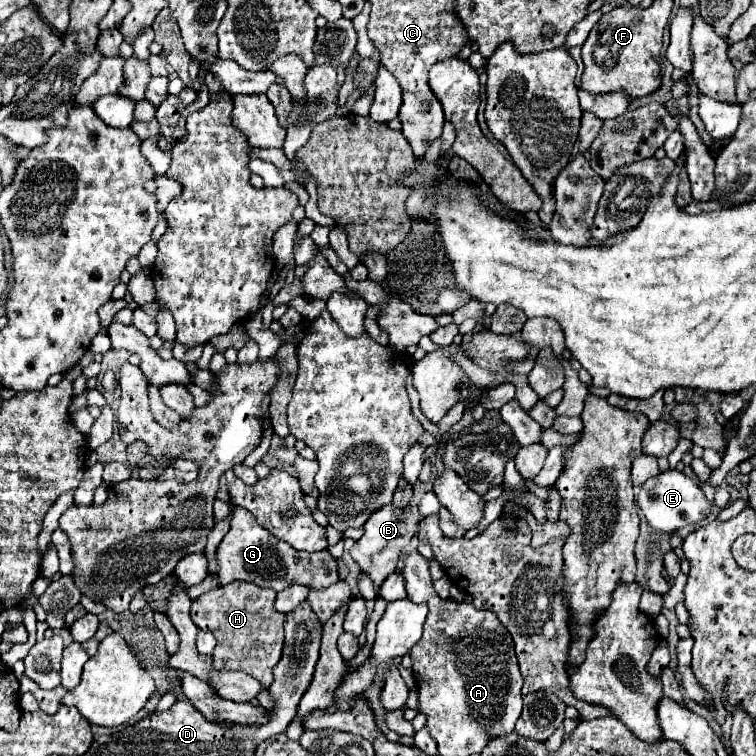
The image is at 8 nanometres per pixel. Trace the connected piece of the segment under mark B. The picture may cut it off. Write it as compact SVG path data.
M392 504L376 510L368 522L364 524L364 536L352 546L350 554L352 558L356 560L356 564L366 572L370 574L372 582L374 582L374 590L376 590L376 598L380 596L380 586L384 582L384 578L388 578L388 574L396 572L396 562L398 562L398 556L402 554L404 546L412 540L412 536L416 534L418 530L418 508L410 508L410 510L400 510L400 508L394 508Z

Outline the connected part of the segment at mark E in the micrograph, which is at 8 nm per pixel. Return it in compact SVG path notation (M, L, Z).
M668 470L664 474L658 474L656 478L648 480L638 492L638 506L644 512L648 524L660 532L682 530L684 526L706 520L712 514L706 494L700 490L700 486L678 470Z

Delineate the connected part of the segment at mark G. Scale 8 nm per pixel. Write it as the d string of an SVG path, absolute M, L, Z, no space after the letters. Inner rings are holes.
M234 508L230 532L222 538L220 546L216 548L216 562L218 562L220 586L230 584L234 580L244 580L244 582L252 582L262 588L274 588L276 592L280 592L290 584L324 588L338 582L338 564L328 550L314 552L314 554L298 552L292 546L286 546L286 542L276 540L244 508Z

